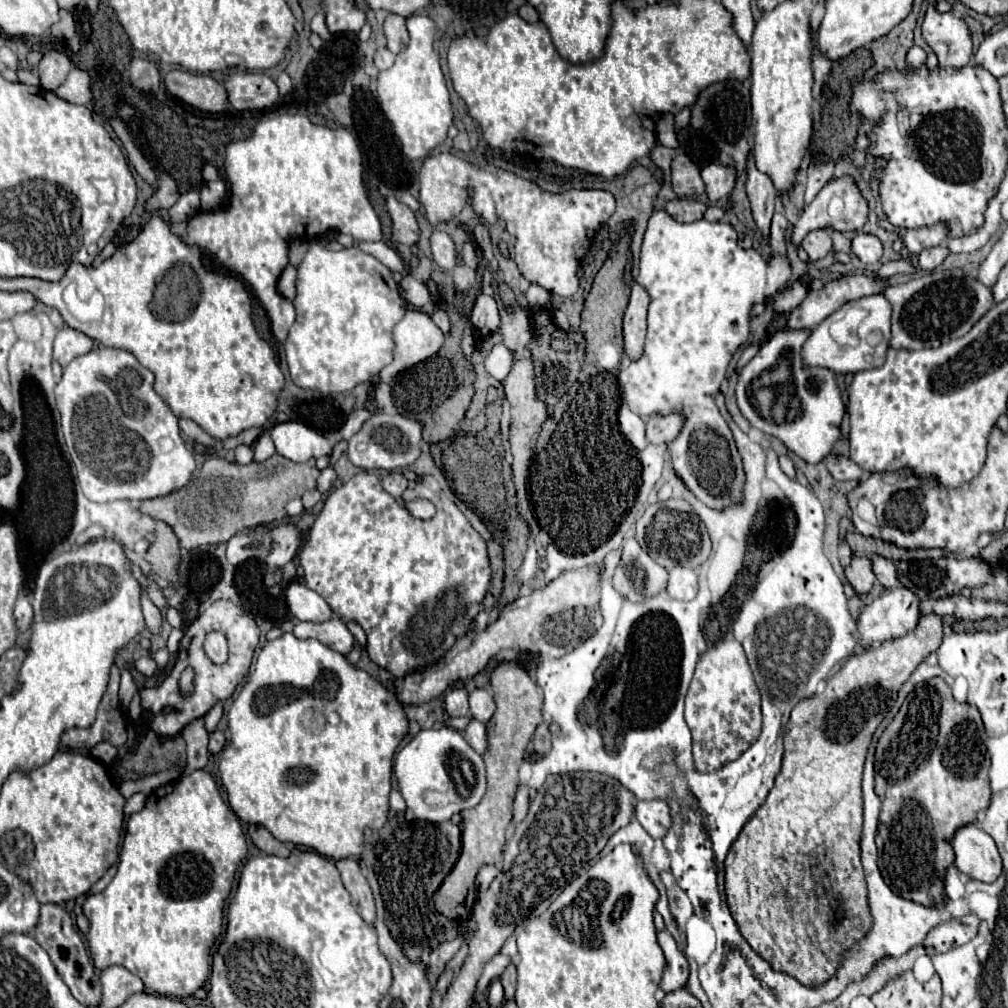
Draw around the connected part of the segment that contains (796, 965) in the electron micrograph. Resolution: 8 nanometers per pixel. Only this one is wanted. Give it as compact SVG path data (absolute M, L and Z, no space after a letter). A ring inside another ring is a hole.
M927 614L919 620L917 628L901 638L893 638L889 642L883 642L879 648L869 648L861 654L851 656L845 666L831 678L827 680L825 690L819 696L801 700L793 712L791 712L791 720L785 728L785 752L783 752L783 764L781 764L781 772L775 778L775 786L769 790L765 802L759 806L759 810L753 814L753 818L749 818L749 822L743 826L741 834L737 836L737 842L733 842L733 846L729 848L729 854L725 858L725 896L727 896L727 904L729 904L729 912L735 920L735 924L739 926L741 936L749 942L749 946L761 954L761 958L765 958L773 970L789 974L793 978L797 978L803 986L823 986L835 972L837 966L841 966L841 958L845 956L845 950L849 946L853 946L853 942L859 942L861 938L865 938L865 934L869 934L869 926L873 926L873 916L869 914L869 904L867 904L867 884L865 884L865 876L863 876L863 868L861 868L861 860L859 860L859 836L861 836L861 824L863 824L863 800L861 800L861 774L863 774L863 762L865 762L865 754L867 754L867 746L869 740L873 736L873 732L877 730L877 726L881 724L881 720L885 718L885 714L889 712L889 708L893 706L891 702L897 698L899 688L903 686L903 682L911 676L911 672L917 668L919 662L925 660L925 656L929 656L931 652L935 652L941 644L943 638L943 622L937 614ZM843 910L843 920L839 920L839 926L833 926L833 918L841 916Z

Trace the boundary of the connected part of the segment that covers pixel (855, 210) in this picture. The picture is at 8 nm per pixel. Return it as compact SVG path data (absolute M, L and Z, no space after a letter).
M841 176L841 178L835 178L835 180L829 180L821 192L815 196L815 200L805 206L799 222L795 224L793 228L793 234L791 234L791 240L799 246L801 240L805 238L807 232L811 230L817 230L817 228L833 228L833 230L839 230L839 232L857 232L863 228L863 224L867 222L867 216L869 216L869 206L867 206L867 200L863 198L857 182L851 178L851 176Z

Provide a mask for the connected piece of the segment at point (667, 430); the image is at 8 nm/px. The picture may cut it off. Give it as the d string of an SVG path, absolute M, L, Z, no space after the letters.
M673 410L667 416L651 416L647 422L647 438L651 444L669 444L681 432L685 416L679 410Z

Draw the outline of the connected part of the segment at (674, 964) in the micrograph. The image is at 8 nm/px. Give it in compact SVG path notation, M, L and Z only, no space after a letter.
M663 930L663 932L657 932L657 942L667 958L667 966L665 966L665 974L663 974L663 980L661 980L661 990L665 994L669 994L669 990L681 990L685 988L685 982L689 978L689 964L687 964L687 958L679 952L673 936Z

